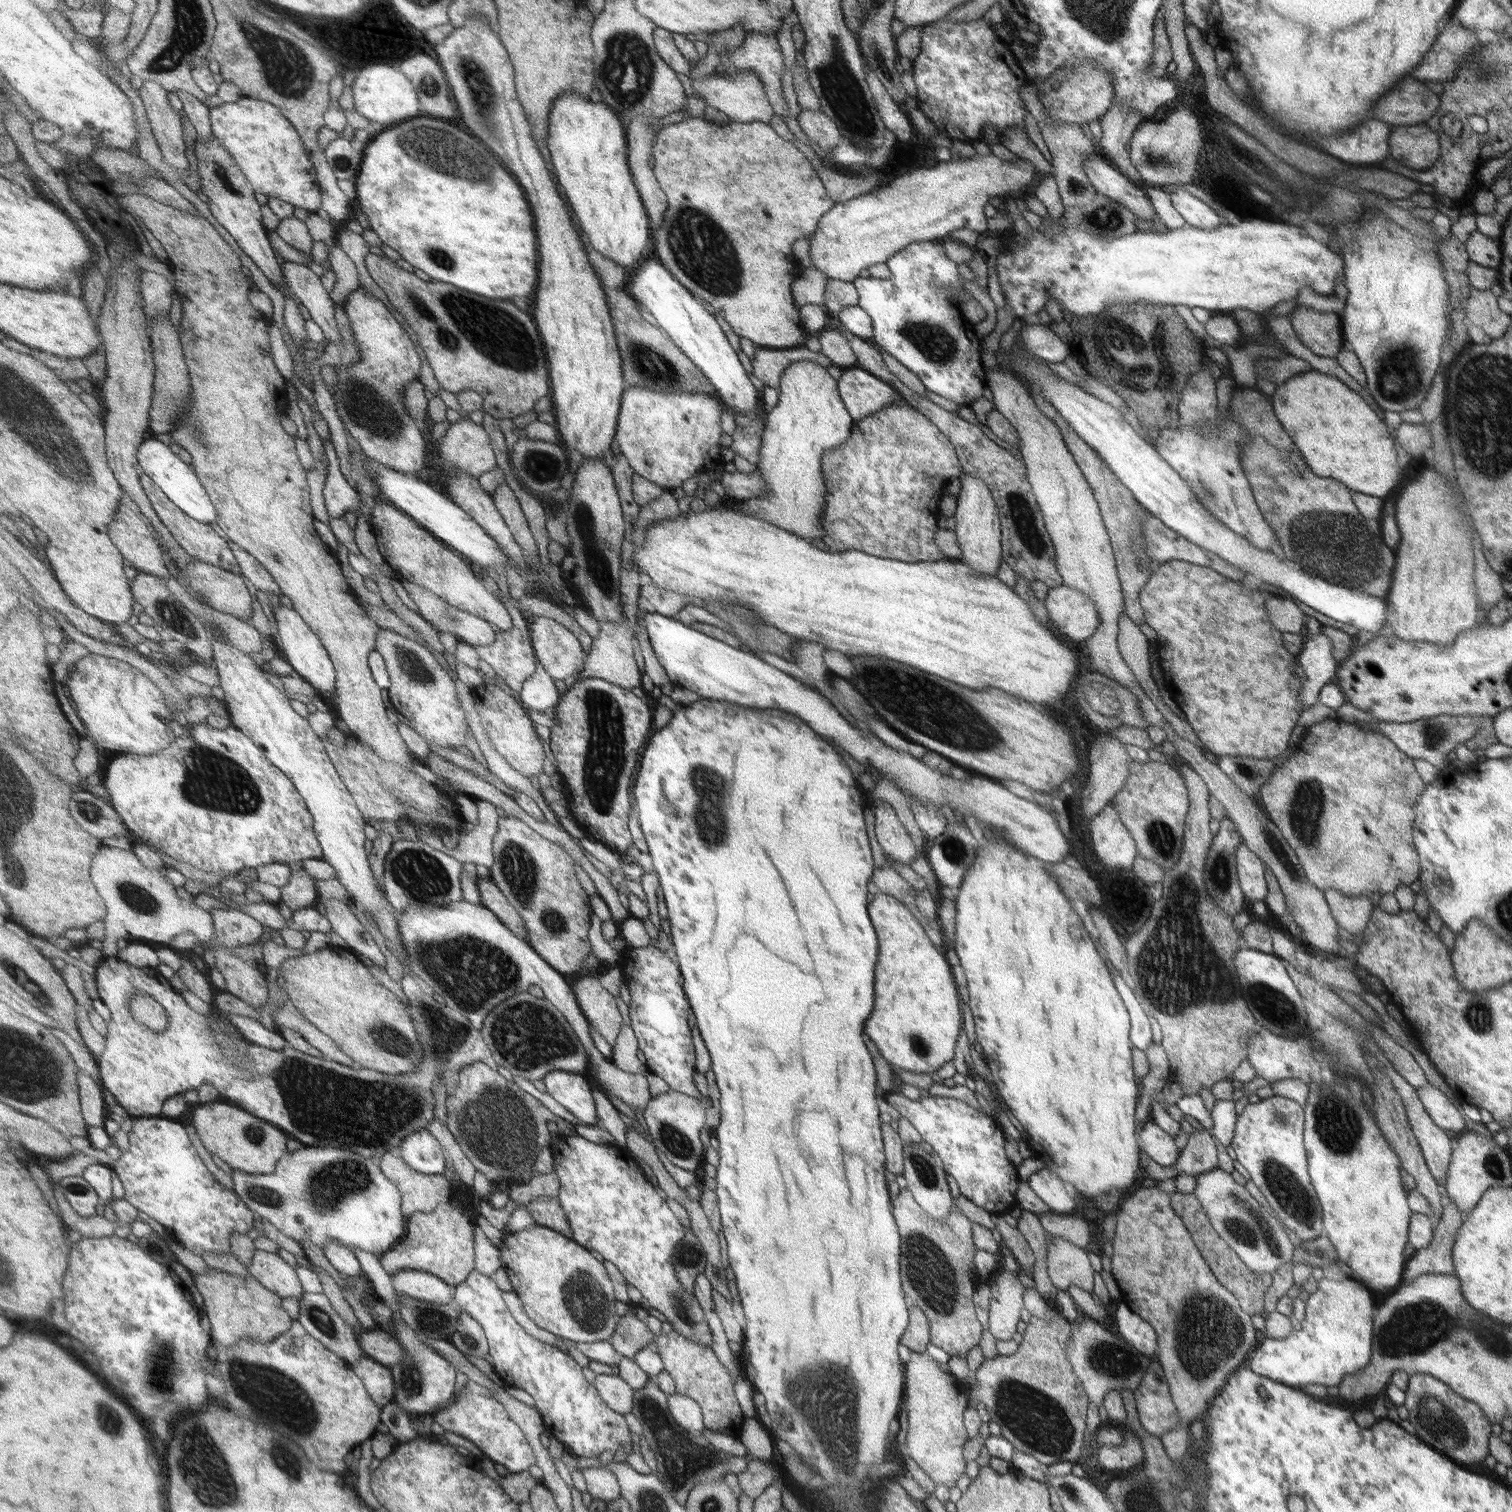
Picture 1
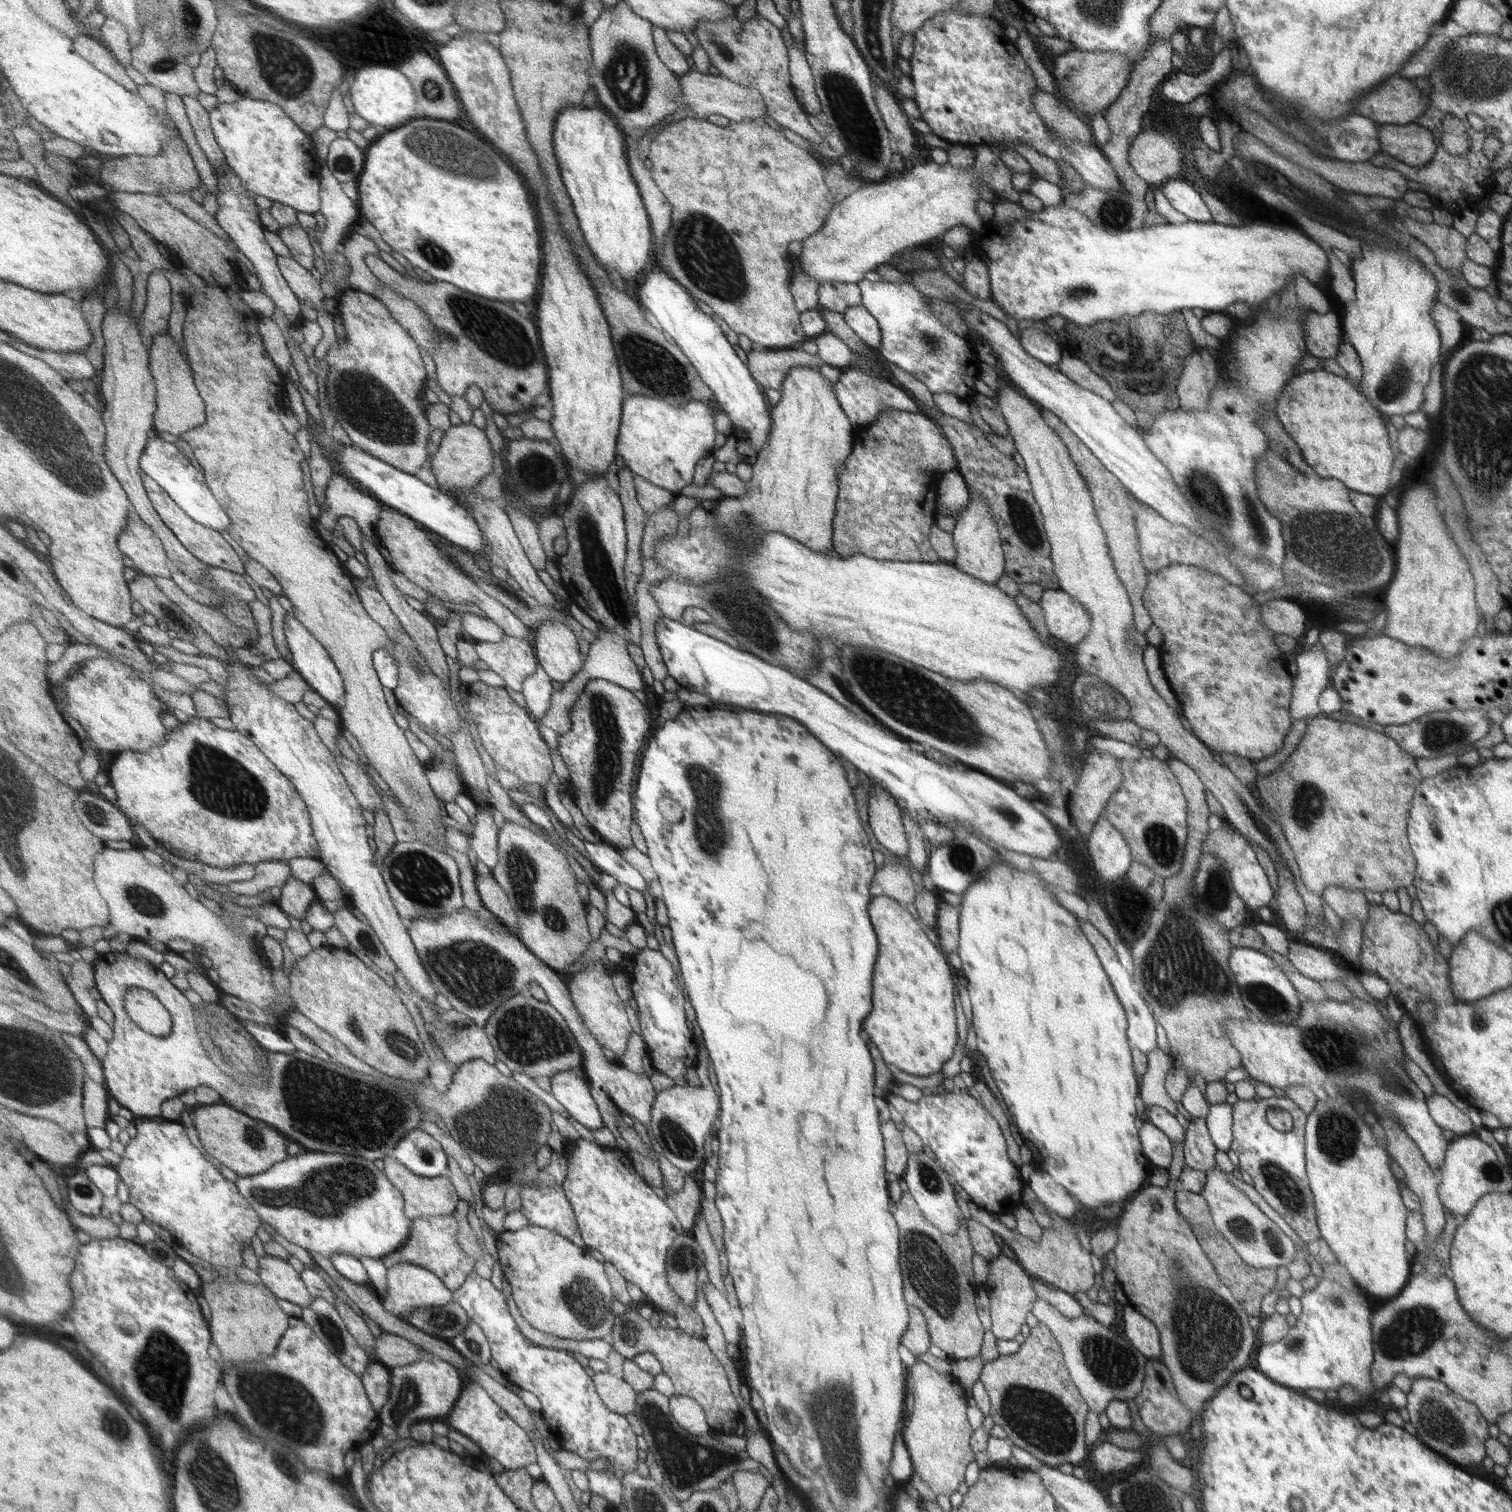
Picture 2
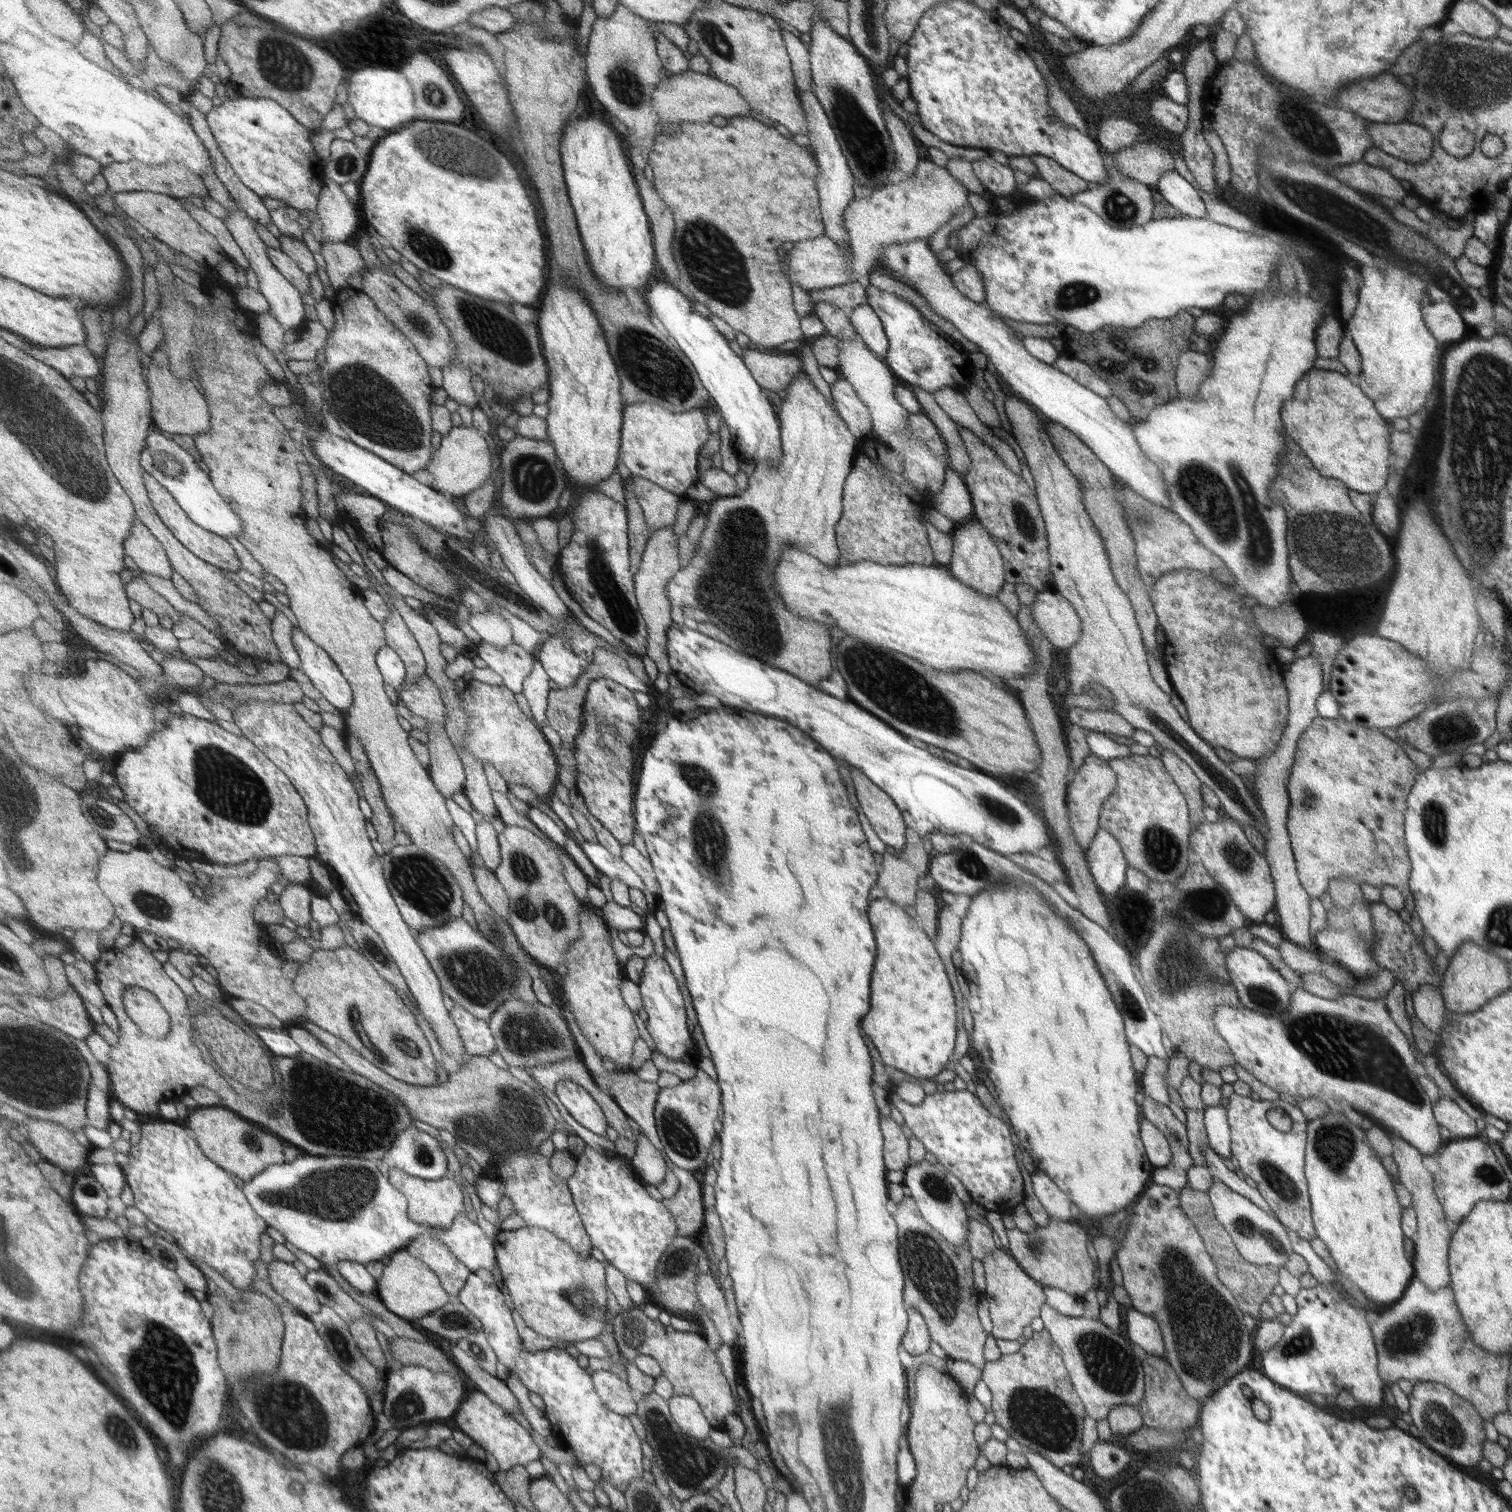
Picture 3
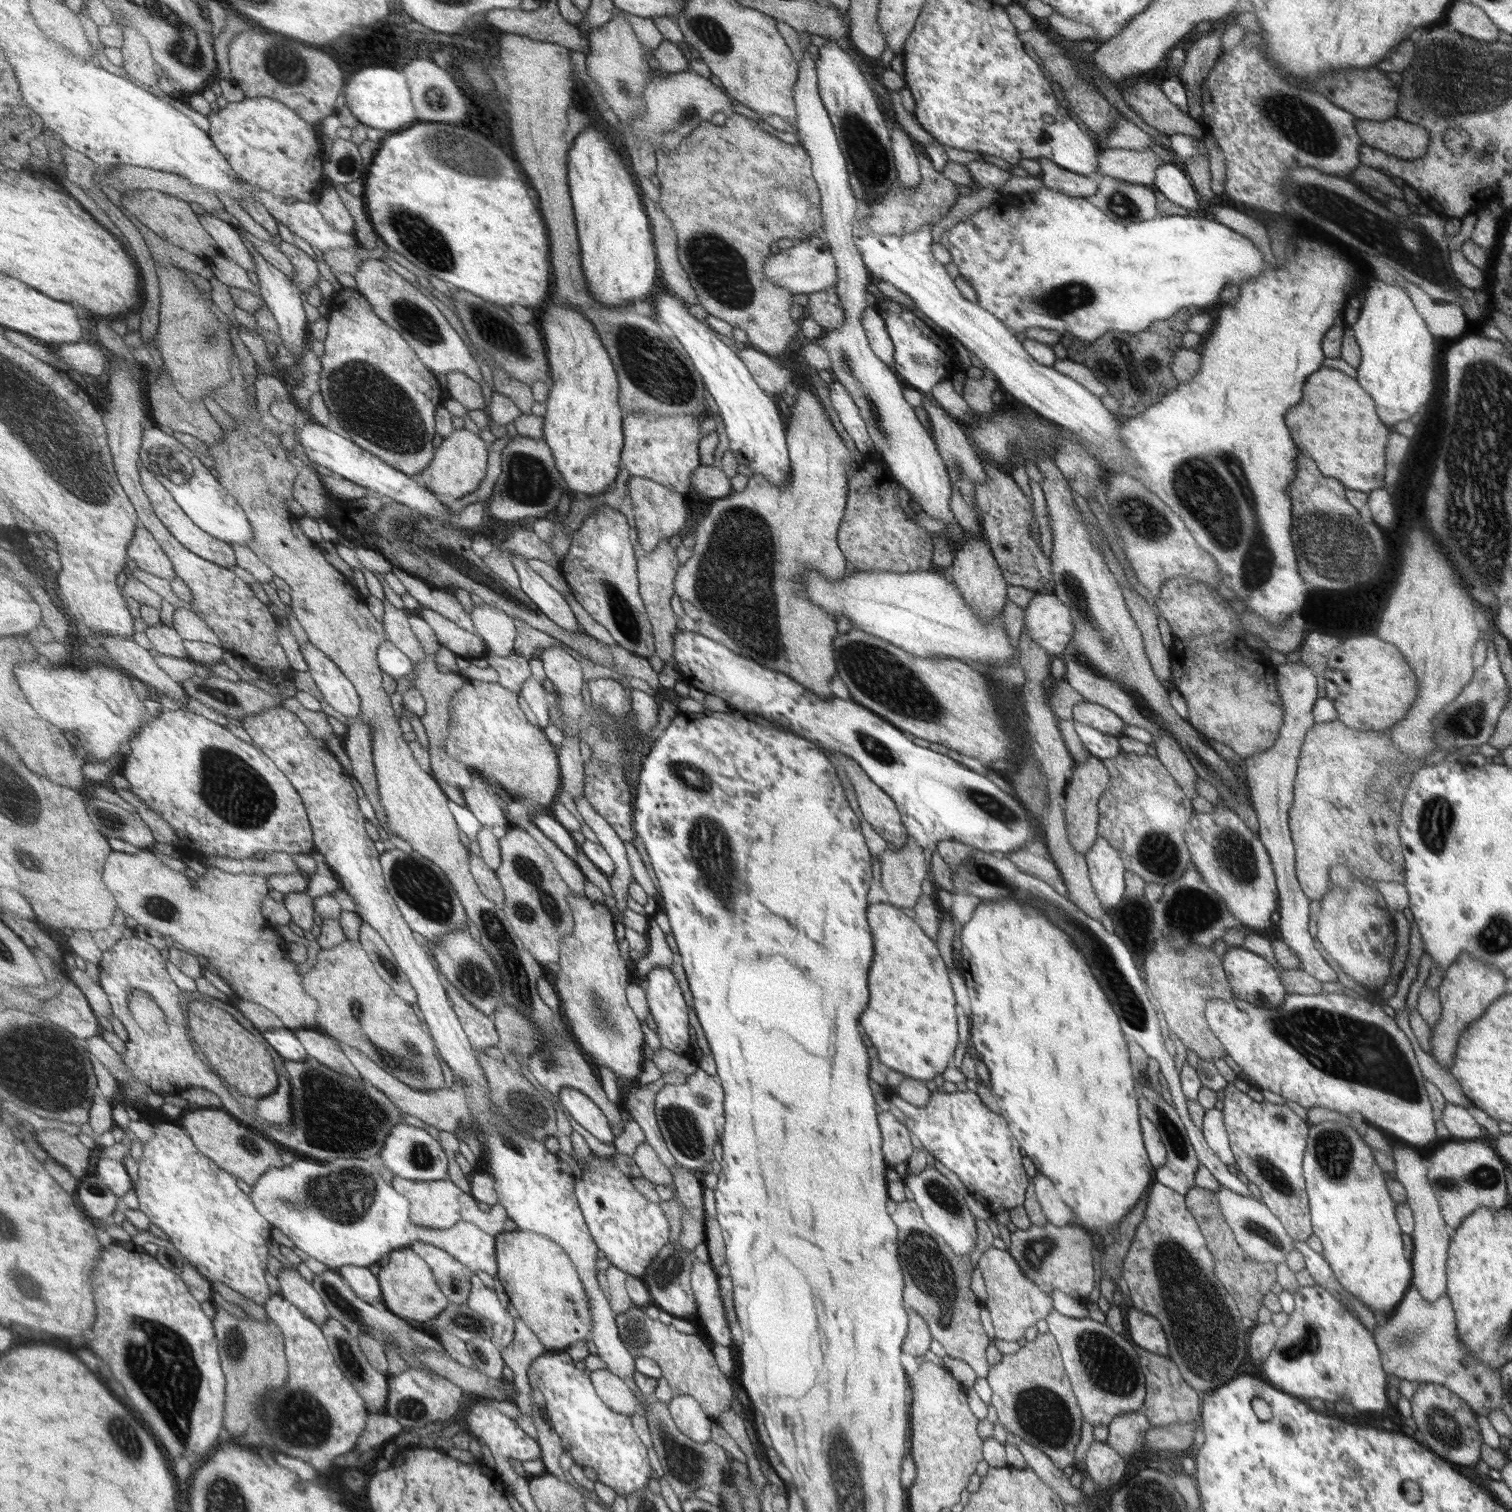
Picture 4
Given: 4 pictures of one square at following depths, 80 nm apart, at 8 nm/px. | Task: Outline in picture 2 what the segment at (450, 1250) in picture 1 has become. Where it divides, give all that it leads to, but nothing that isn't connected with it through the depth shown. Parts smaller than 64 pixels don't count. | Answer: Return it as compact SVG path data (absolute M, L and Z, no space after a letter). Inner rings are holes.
M457 1213L443 1215L440 1217L421 1217L412 1222L411 1235L406 1244L397 1249L393 1256L385 1258L385 1264L388 1268L393 1268L402 1262L412 1262L421 1265L436 1273L447 1285L449 1290L455 1292L461 1288L468 1276L476 1270L476 1262L462 1249L458 1236L460 1233L460 1224Z

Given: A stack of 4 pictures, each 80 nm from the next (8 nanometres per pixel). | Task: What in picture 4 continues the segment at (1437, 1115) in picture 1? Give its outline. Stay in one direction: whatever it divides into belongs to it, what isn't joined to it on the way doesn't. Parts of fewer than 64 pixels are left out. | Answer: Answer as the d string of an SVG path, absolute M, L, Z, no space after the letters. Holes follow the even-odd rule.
M1445 1103L1441 1109L1440 1121L1445 1125L1451 1137L1457 1140L1475 1140L1481 1136L1481 1128L1465 1107Z

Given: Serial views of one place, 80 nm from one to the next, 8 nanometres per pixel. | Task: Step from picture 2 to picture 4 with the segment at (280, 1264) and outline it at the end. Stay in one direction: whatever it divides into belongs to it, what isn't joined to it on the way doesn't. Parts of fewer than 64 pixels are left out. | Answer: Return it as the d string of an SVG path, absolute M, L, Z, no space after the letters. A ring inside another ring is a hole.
M283 1267L278 1274L281 1292L287 1300L300 1308L305 1316L315 1324L322 1325L331 1314L325 1307L325 1301L315 1290L313 1283L307 1282L297 1269Z

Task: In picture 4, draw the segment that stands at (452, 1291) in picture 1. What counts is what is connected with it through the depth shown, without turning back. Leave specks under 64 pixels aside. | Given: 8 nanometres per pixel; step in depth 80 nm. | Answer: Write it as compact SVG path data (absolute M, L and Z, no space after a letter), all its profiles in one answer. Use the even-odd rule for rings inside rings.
M409 1247L390 1254L388 1264L379 1273L378 1279L386 1307L406 1321L413 1319L429 1323L431 1319L435 1319L437 1315L450 1307L449 1298L441 1290L432 1268Z

